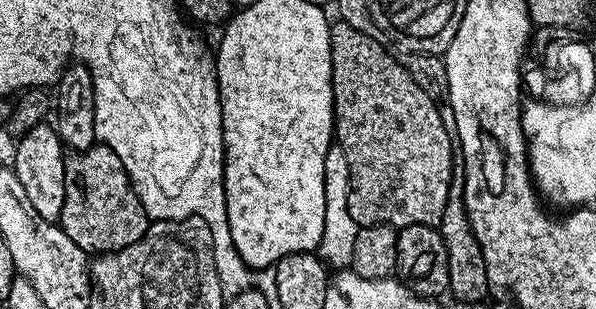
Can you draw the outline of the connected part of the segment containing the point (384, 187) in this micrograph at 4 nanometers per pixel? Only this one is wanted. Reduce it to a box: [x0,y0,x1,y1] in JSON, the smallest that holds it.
[331,20,457,230]

